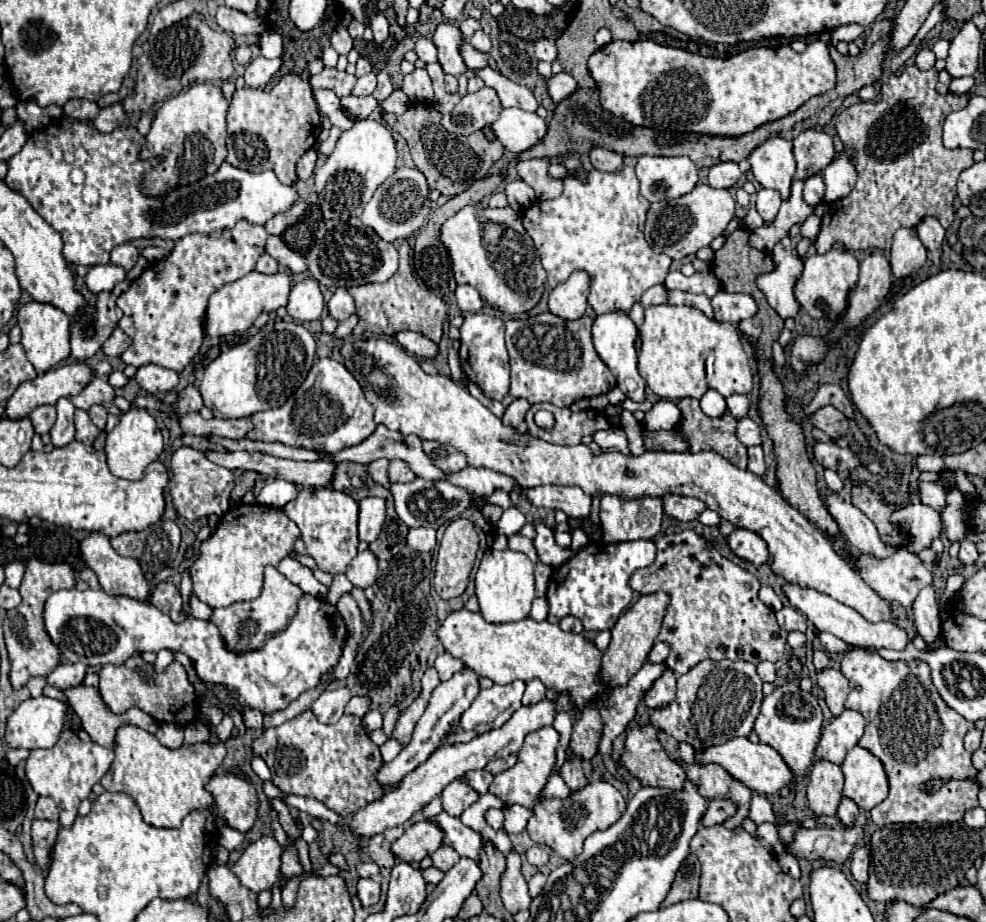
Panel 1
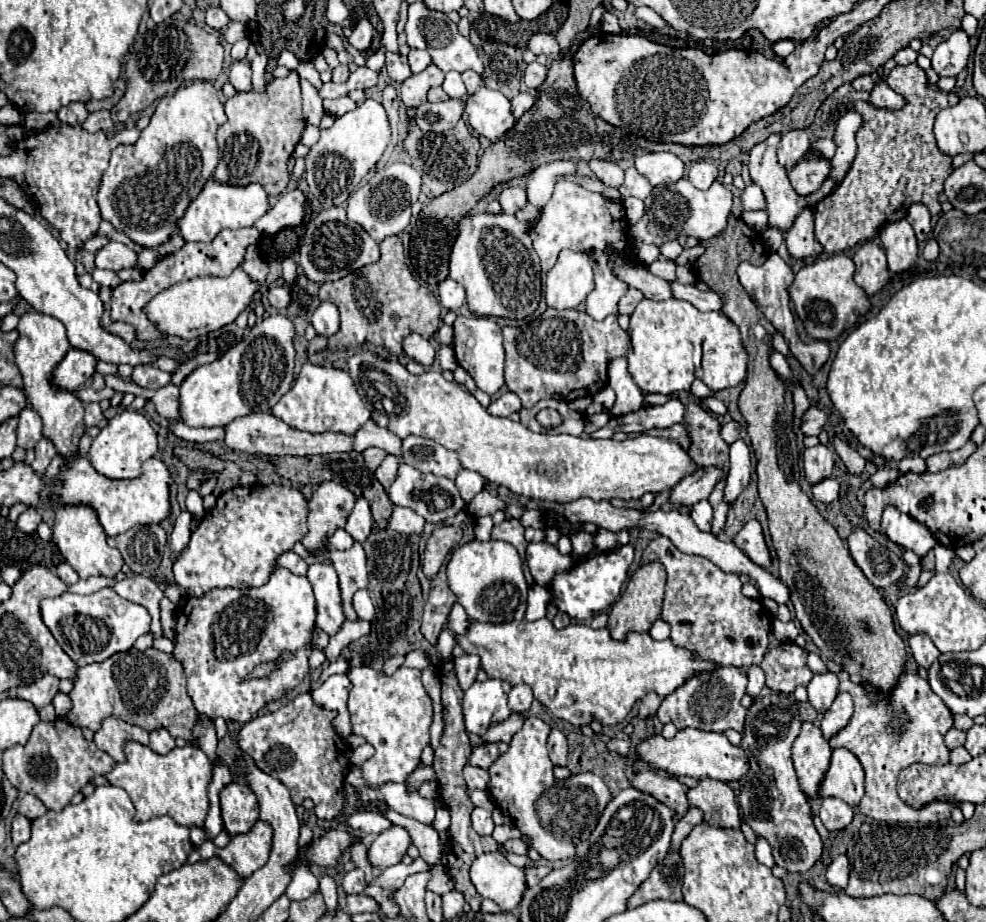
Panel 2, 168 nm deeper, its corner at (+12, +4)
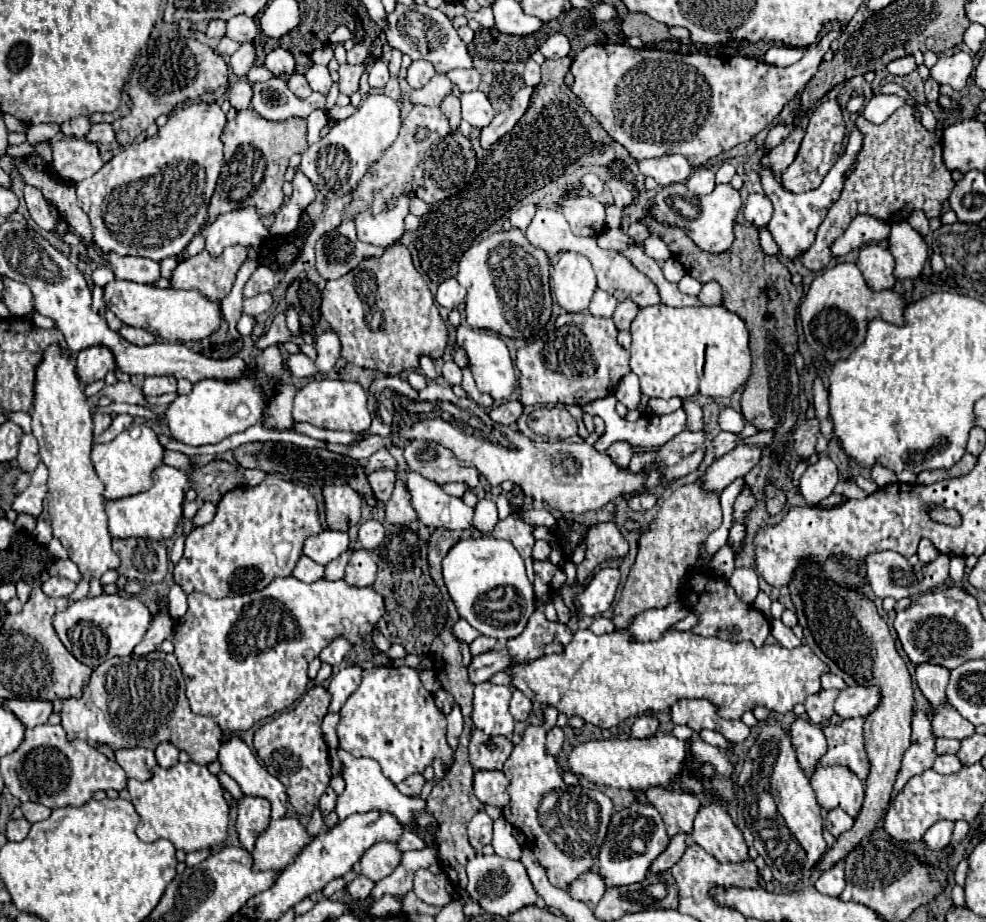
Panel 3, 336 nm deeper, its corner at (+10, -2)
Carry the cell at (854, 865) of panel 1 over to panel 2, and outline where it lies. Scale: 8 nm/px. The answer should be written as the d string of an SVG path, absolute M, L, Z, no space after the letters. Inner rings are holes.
M838 856L832 860L832 864L826 868L826 882L830 886L846 888L846 884L848 884L848 860L846 860L846 856Z

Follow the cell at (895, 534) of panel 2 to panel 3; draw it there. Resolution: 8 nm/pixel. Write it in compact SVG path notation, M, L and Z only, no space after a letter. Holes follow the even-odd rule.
M922 538L922 540L920 540L920 546L918 546L918 558L920 558L922 564L928 564L928 562L936 560L938 554L940 554L940 552L932 546L932 542L928 542L928 538Z

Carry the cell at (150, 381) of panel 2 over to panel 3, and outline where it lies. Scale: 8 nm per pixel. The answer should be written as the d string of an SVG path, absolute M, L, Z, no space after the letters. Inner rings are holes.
M172 376L144 378L142 392L146 396L162 396L162 394L168 394L168 392L176 392L176 378L172 378Z

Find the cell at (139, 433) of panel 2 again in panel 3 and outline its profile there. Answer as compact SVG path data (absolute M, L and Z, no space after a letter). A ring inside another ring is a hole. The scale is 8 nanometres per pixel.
M138 422L122 430L114 440L92 446L92 464L96 468L98 478L106 486L104 492L106 500L116 500L148 490L152 486L150 474L156 466L162 464L162 458L164 458L164 446L160 444L156 432L148 424L138 424Z

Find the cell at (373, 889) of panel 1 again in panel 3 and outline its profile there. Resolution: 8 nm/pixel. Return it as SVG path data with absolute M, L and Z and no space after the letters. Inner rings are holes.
M356 876L356 878L346 886L346 890L350 892L350 896L352 896L354 900L368 898L372 888L374 888L374 882L372 882L370 878L364 878L364 876Z

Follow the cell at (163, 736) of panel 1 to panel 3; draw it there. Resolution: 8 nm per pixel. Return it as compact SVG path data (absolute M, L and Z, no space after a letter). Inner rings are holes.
M162 742L158 748L156 748L156 762L162 766L162 768L170 768L178 762L178 748L172 746L170 742Z

